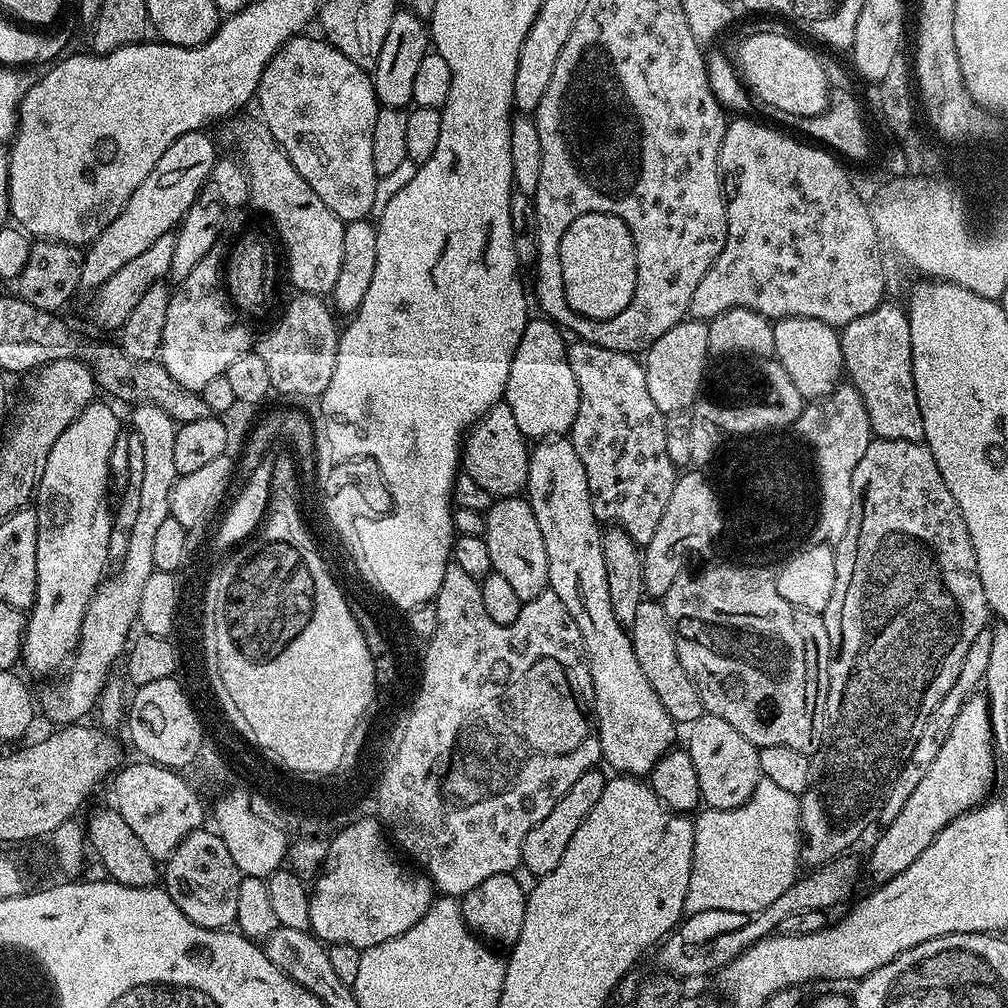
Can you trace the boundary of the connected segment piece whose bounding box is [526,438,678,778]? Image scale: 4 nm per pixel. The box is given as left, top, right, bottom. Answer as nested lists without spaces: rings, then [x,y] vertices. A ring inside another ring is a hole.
[[[549,438],[539,441],[528,453],[528,487],[526,499],[538,518],[538,530],[542,530],[542,542],[546,546],[548,563],[548,588],[562,598],[570,618],[582,633],[584,653],[588,655],[592,679],[592,703],[596,709],[596,729],[600,735],[600,754],[603,763],[609,764],[616,774],[644,778],[653,766],[677,743],[676,721],[666,714],[666,706],[658,702],[658,694],[650,687],[642,666],[634,654],[629,629],[614,618],[614,606],[610,606],[610,586],[606,586],[606,562],[604,561],[604,537],[601,521],[596,519],[590,502],[590,486],[586,482],[586,470],[582,470],[582,458],[574,450],[571,439]]]

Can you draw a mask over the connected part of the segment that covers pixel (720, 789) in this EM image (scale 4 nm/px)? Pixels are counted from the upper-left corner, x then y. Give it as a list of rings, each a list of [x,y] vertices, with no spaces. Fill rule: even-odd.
[[[707,714],[700,716],[687,729],[686,751],[694,758],[694,771],[698,773],[700,799],[707,807],[734,810],[752,797],[759,782],[760,753],[730,722]]]

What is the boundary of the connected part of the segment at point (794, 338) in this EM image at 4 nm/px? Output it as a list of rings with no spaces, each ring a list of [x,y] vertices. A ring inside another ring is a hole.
[[[782,318],[773,323],[774,356],[790,374],[805,401],[829,396],[845,375],[840,333],[833,325],[818,322],[818,318]]]

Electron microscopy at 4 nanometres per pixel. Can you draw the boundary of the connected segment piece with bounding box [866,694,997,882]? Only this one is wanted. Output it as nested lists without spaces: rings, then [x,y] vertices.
[[[974,695],[958,710],[958,718],[954,718],[954,726],[950,726],[950,734],[946,742],[942,742],[938,758],[930,762],[924,777],[914,786],[914,794],[906,798],[894,822],[877,838],[868,864],[866,860],[867,875],[869,872],[876,882],[883,882],[902,874],[946,825],[981,803],[991,793],[988,791],[996,776],[995,750],[987,695]]]

